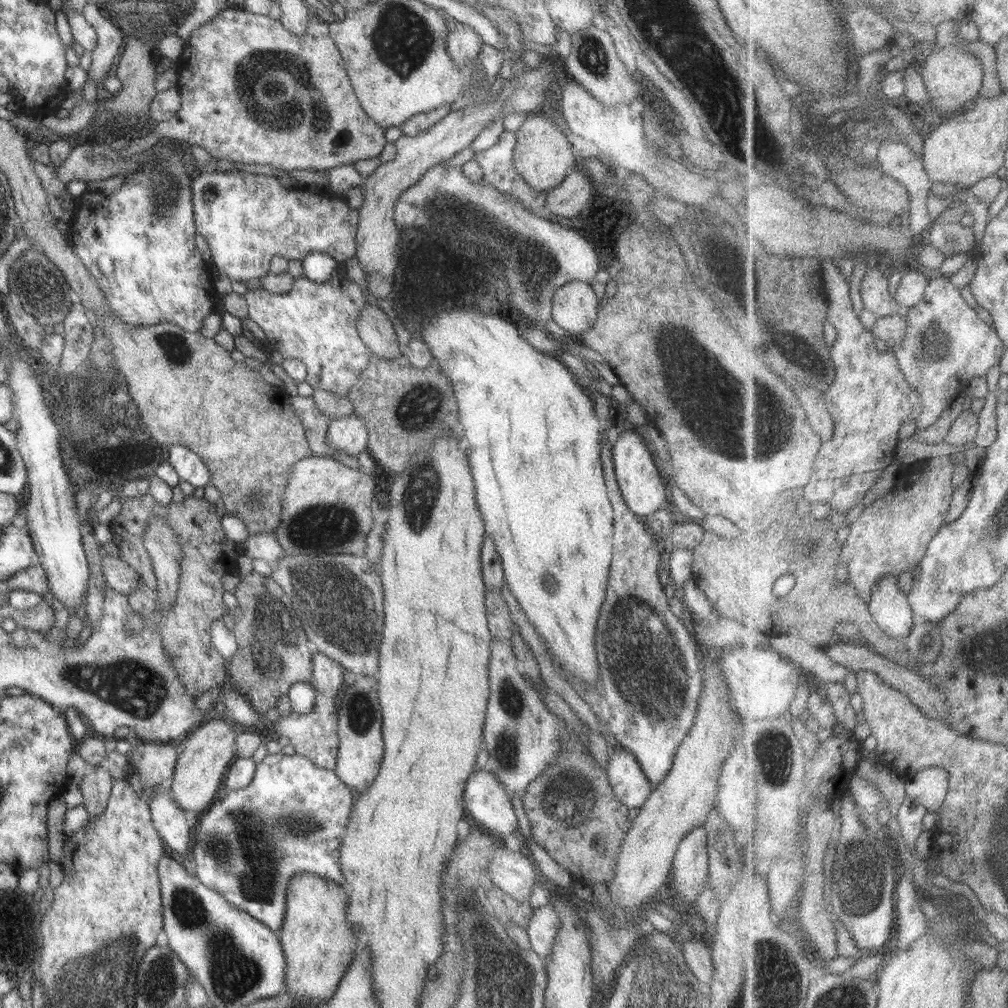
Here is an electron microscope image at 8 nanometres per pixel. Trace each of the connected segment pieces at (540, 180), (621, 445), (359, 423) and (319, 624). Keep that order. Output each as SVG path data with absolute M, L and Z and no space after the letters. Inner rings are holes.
M527 114L526 120L515 132L517 136L513 144L512 155L516 170L522 178L537 191L548 192L558 186L566 175L577 164L574 159L574 150L562 129L546 114Z
M620 432L620 436L614 436L612 446L612 461L614 464L615 479L625 505L641 518L648 520L653 512L665 507L667 503L666 481L660 468L657 467L657 460L653 460L654 451L650 444L638 432Z
M351 414L331 420L326 439L330 447L340 451L342 455L348 454L358 458L360 453L366 452L369 430L360 415Z
M351 554L284 555L270 576L290 597L314 650L324 653L356 676L375 676L383 637L383 584L377 568L366 557Z

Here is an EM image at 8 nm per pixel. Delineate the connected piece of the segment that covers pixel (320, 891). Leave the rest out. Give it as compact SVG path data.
M300 873L289 880L282 929L276 932L286 960L286 992L305 1003L328 1000L346 975L359 938L346 920L348 896L336 882L317 874Z

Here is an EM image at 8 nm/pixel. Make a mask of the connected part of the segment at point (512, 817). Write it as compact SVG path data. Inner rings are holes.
M476 769L468 778L463 799L467 815L500 840L512 834L519 824L511 797L496 775Z

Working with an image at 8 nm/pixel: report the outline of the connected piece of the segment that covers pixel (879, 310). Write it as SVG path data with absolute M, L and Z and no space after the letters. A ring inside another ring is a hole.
M878 266L870 270L864 277L862 292L867 310L878 318L896 314L898 301L892 302L890 279L884 274L884 268Z

